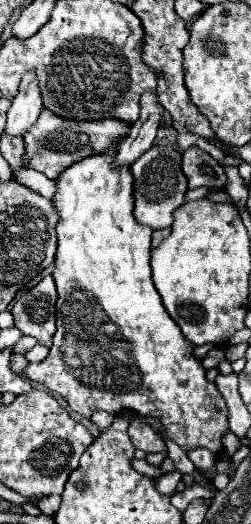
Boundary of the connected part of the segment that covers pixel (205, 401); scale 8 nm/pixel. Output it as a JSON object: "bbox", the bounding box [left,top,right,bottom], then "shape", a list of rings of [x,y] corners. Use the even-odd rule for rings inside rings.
{"bbox":[24,147,228,455],"shape":[[[110,147],[110,151],[106,151],[106,155],[90,155],[86,159],[80,159],[78,163],[74,163],[74,167],[68,167],[66,171],[62,171],[62,175],[58,175],[56,179],[56,195],[52,197],[54,209],[58,211],[58,249],[56,249],[56,259],[54,259],[54,283],[56,283],[56,291],[58,291],[58,303],[56,303],[56,333],[54,333],[54,343],[50,347],[48,357],[42,363],[28,363],[28,367],[24,369],[24,377],[44,385],[46,389],[62,395],[66,399],[66,403],[70,405],[72,411],[84,415],[84,417],[92,417],[92,413],[96,409],[104,409],[112,415],[118,415],[126,409],[132,409],[134,413],[146,415],[146,417],[154,417],[162,423],[162,439],[174,439],[184,451],[196,449],[196,447],[206,447],[210,449],[214,455],[218,455],[222,451],[222,435],[228,431],[228,409],[224,403],[224,397],[220,395],[220,391],[216,389],[214,383],[210,383],[204,377],[204,367],[202,363],[192,355],[194,345],[182,335],[182,331],[178,331],[178,325],[170,319],[168,311],[164,309],[160,295],[152,283],[152,269],[150,269],[150,237],[152,237],[152,229],[146,225],[140,225],[134,219],[134,195],[132,195],[132,185],[134,185],[134,177],[130,167],[114,167],[114,153],[118,153],[116,147]]]}

